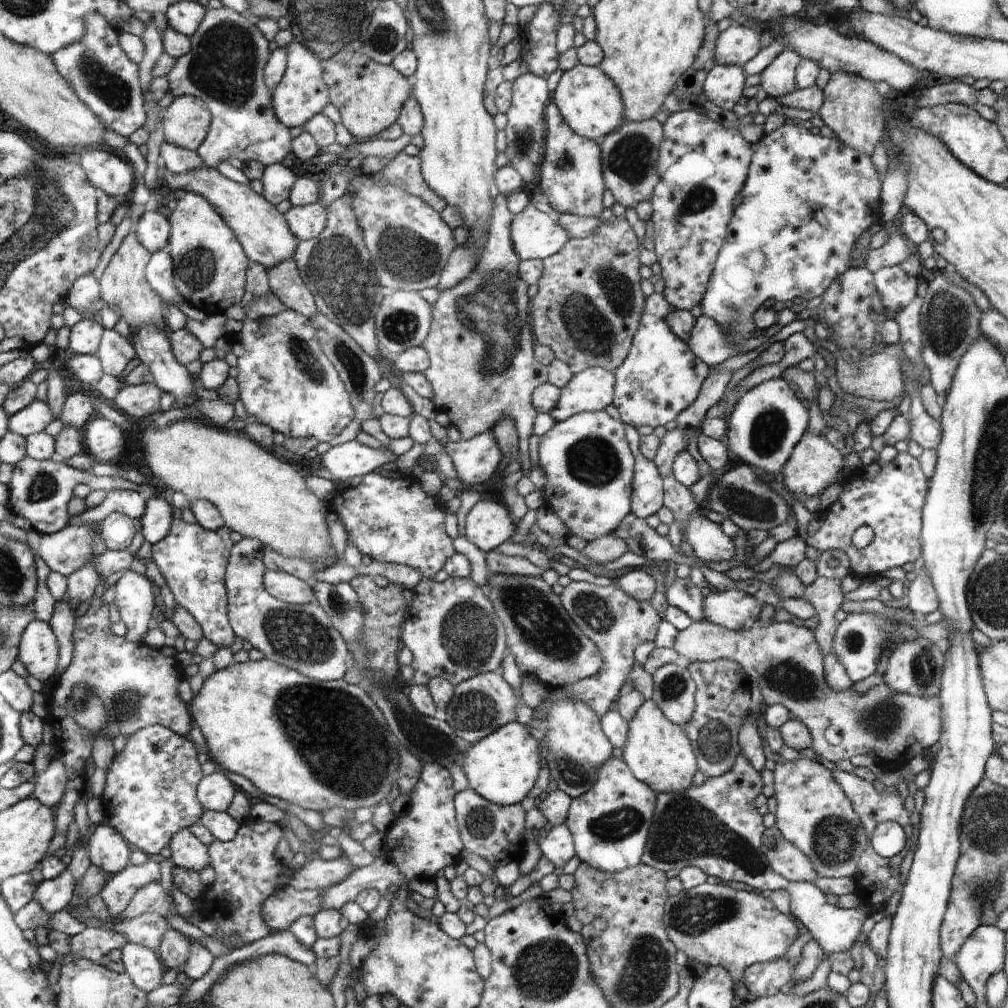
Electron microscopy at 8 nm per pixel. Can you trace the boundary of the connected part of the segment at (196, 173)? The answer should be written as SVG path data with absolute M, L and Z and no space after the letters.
M206 166L180 174L161 169L160 180L178 195L193 192L206 198L234 230L253 263L261 264L268 270L275 267L275 264L294 258L298 240L291 231L286 216L263 195L256 193L248 183L237 183L222 175L218 169Z

